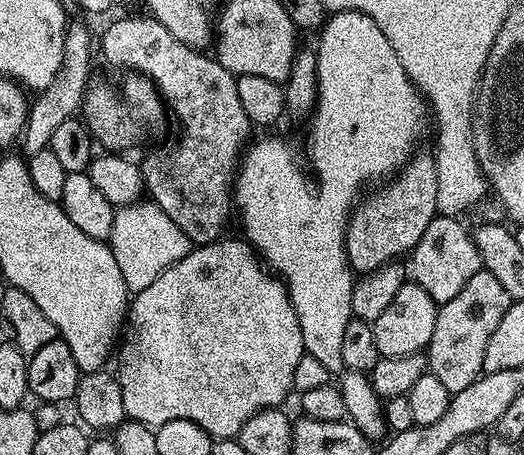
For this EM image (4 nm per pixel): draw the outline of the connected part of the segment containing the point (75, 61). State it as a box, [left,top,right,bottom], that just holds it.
[20,17,94,155]

